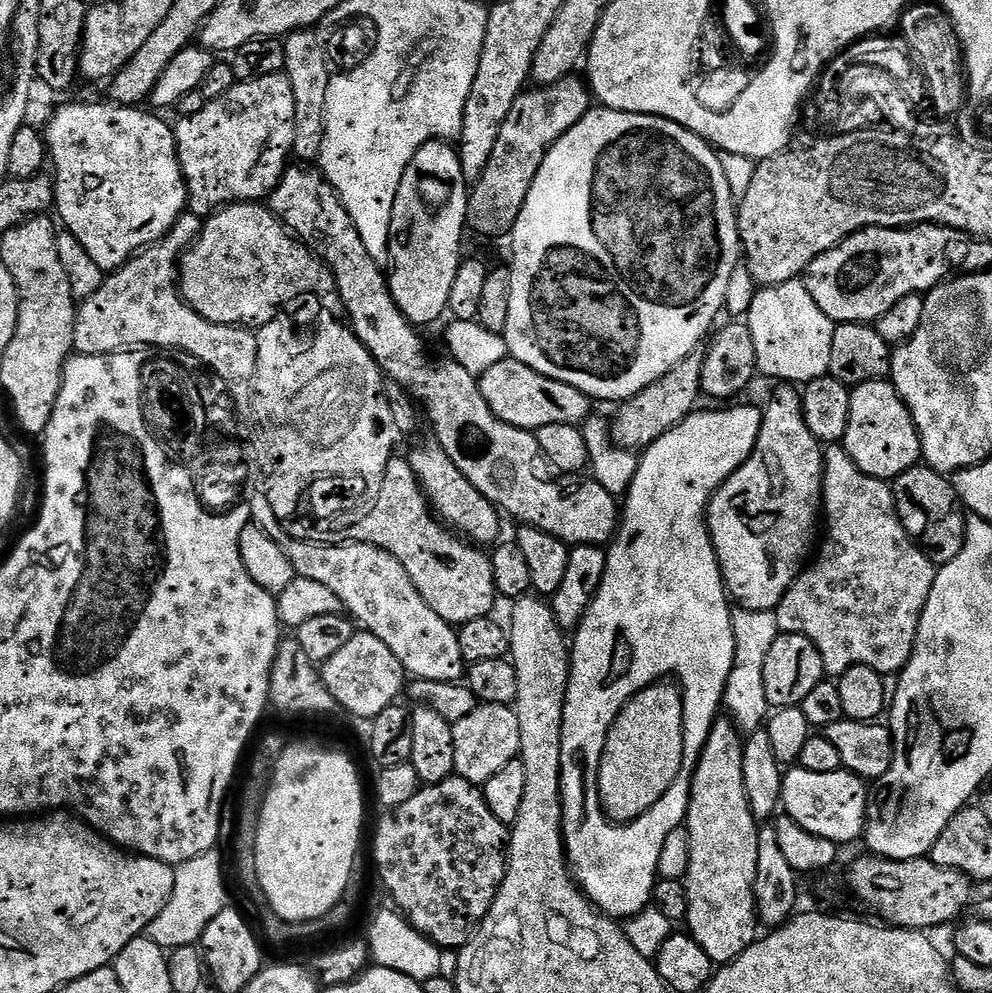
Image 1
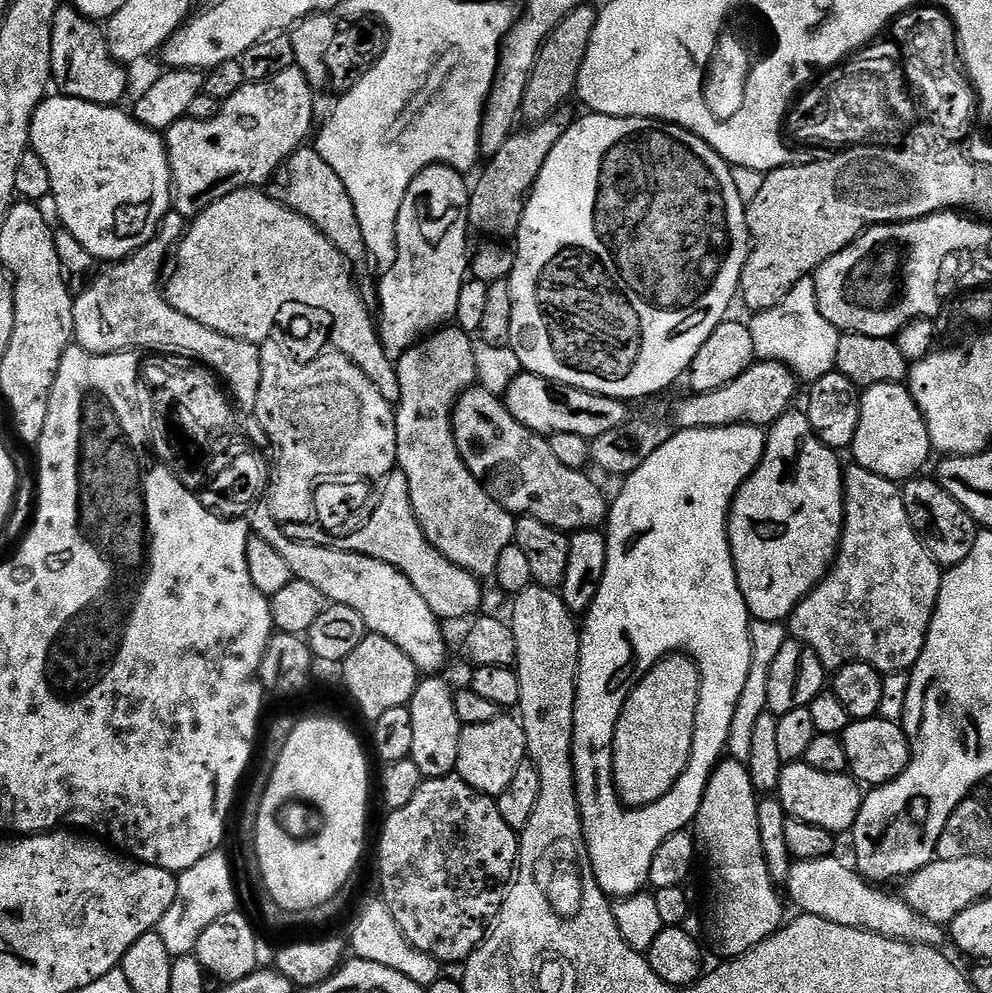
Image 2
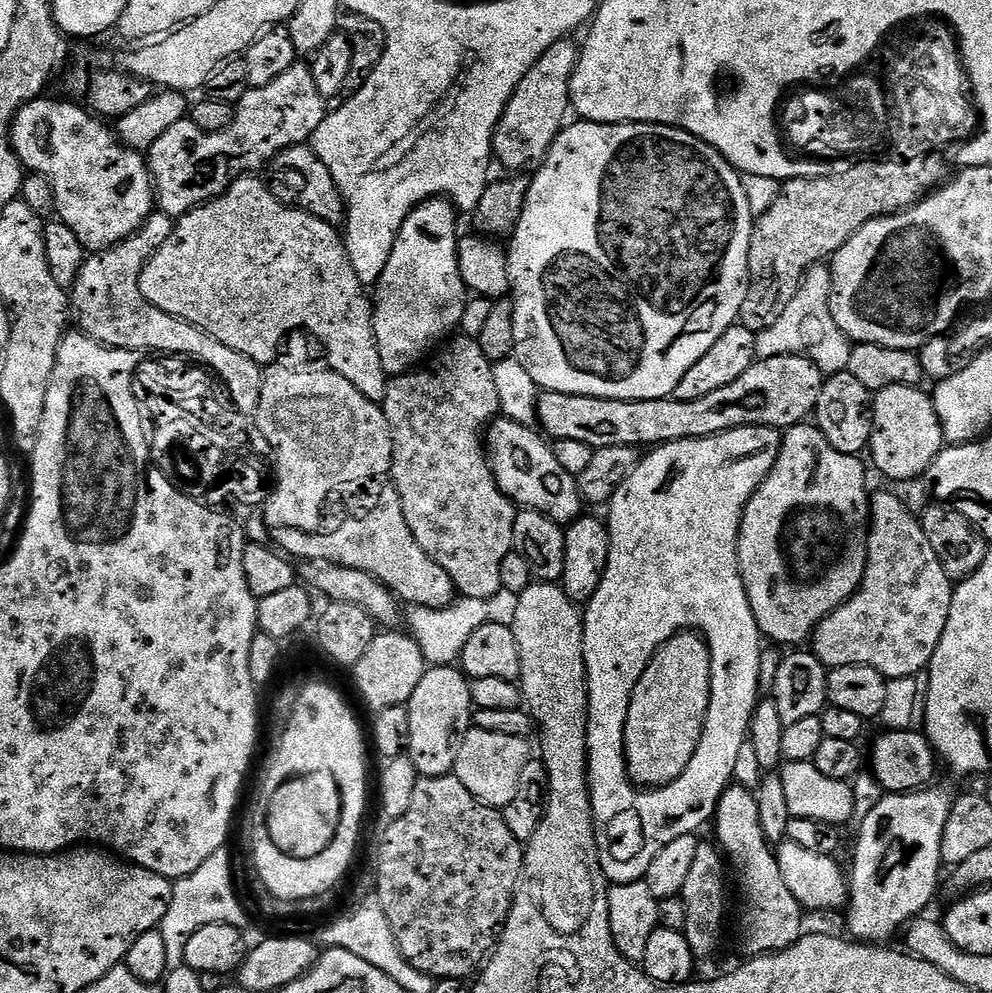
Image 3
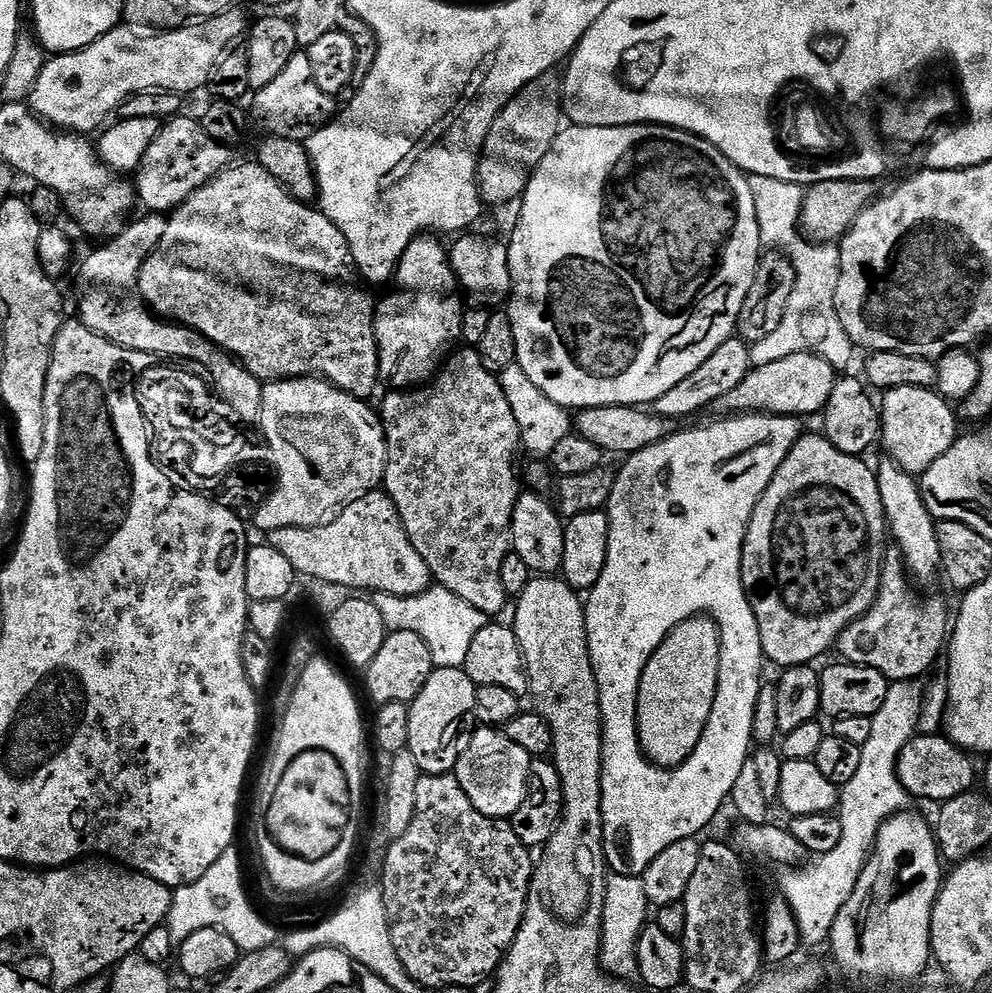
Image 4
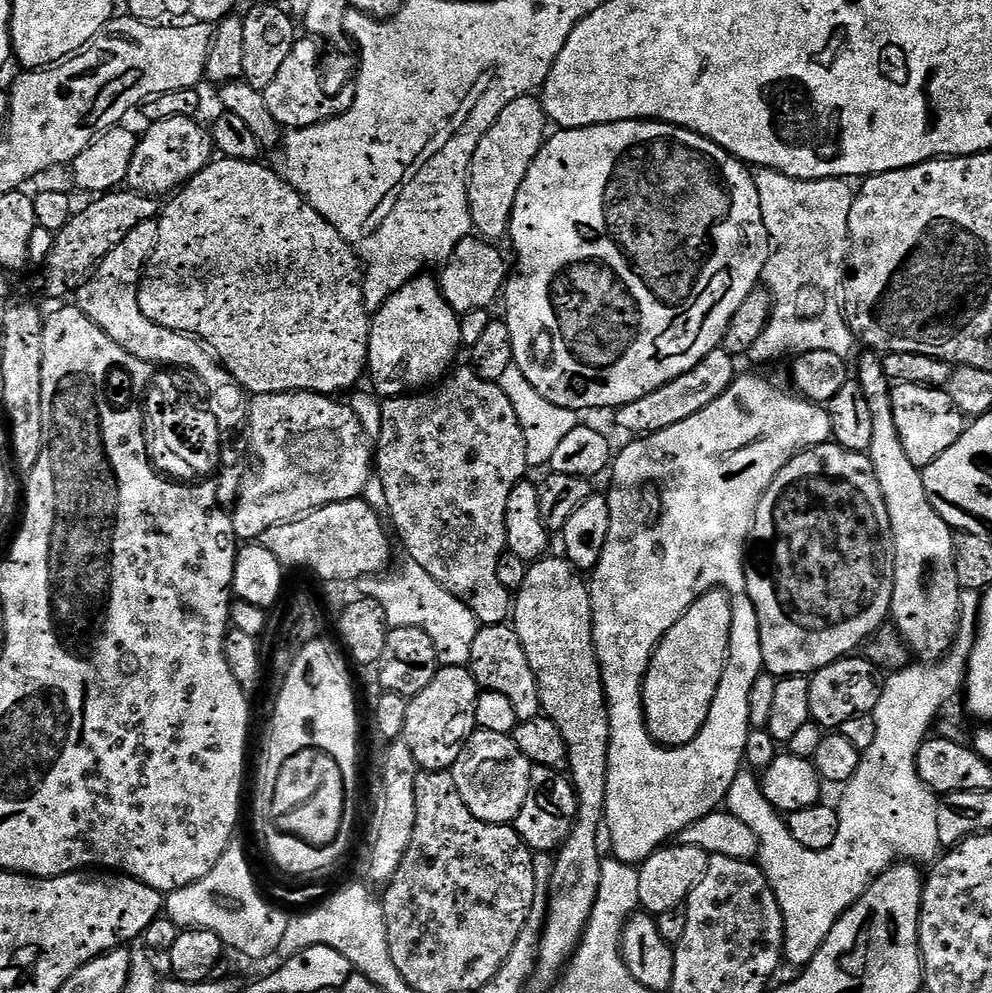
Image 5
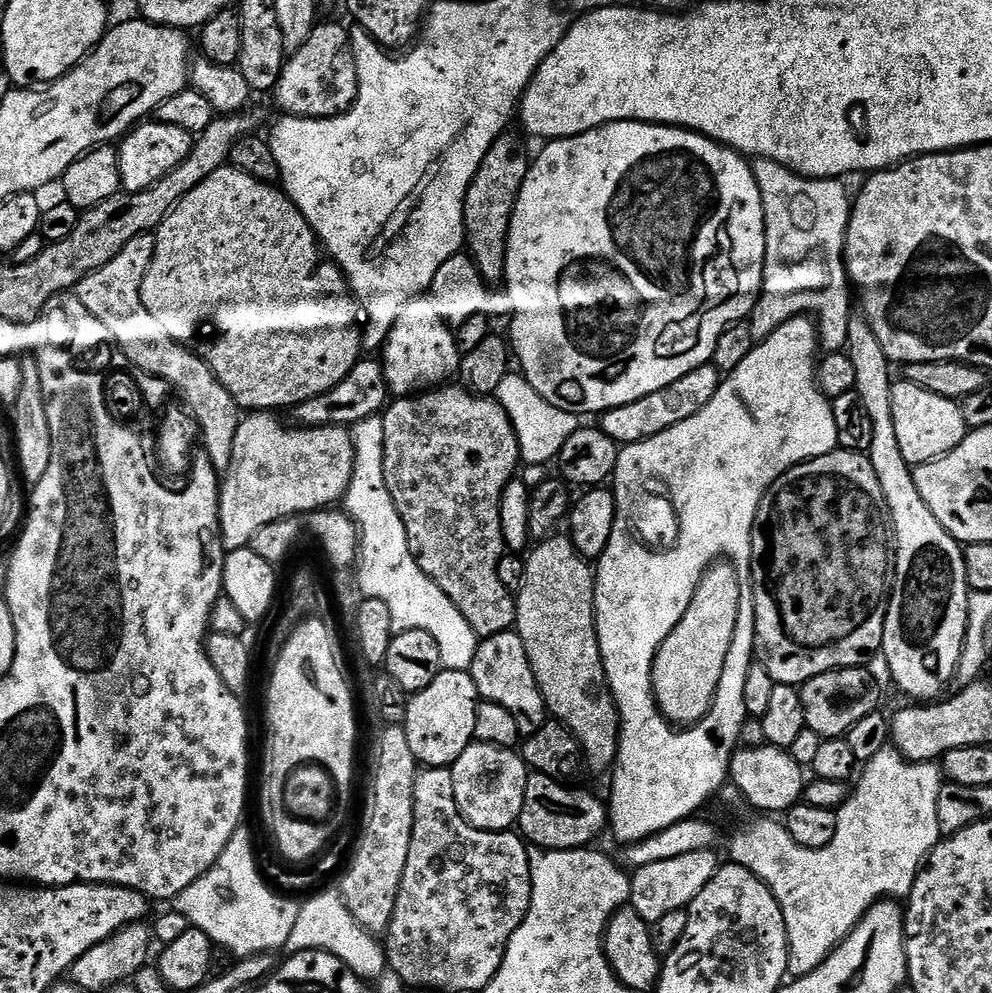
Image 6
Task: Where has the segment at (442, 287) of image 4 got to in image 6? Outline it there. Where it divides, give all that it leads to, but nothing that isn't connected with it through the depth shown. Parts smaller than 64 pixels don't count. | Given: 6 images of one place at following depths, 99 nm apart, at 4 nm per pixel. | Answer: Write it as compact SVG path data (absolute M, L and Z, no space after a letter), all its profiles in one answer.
M430 298L411 300L398 314L398 320L394 322L382 349L382 363L388 391L393 397L399 398L447 385L451 381L448 379L451 376L453 379L459 373L461 359L462 349L456 343L455 331L444 321L442 314L438 314L438 306L434 306Z

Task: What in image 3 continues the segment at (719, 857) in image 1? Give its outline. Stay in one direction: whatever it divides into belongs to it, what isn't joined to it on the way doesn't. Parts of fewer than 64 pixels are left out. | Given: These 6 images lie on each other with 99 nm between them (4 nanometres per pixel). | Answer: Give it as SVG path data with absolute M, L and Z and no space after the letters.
M737 783L725 789L716 804L715 824L715 843L726 853L731 871L734 876L736 871L736 876L740 879L744 900L752 907L752 913L748 916L748 929L744 932L747 955L754 957L769 952L781 952L791 944L796 944L802 935L800 927L804 924L805 913L798 898L790 894L790 886L786 886L786 878L782 878L776 853L762 834L762 826L758 822L758 802L753 789L743 788Z

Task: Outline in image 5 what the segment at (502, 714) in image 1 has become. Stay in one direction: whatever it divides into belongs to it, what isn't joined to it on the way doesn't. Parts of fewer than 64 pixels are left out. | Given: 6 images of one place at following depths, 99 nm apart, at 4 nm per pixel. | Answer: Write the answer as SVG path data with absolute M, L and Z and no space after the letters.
M477 730L468 739L460 757L452 763L450 771L454 786L458 786L458 794L462 794L462 802L466 802L470 814L488 824L511 825L518 810L522 810L522 802L526 802L533 767L511 736Z

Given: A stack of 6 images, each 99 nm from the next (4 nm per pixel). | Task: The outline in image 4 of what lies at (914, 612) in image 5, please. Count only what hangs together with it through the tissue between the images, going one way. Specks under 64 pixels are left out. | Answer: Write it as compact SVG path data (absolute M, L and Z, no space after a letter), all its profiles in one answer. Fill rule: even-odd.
M884 458L875 469L878 490L882 494L884 519L890 529L890 536L896 539L895 547L898 549L905 568L917 581L928 580L932 575L941 571L940 547L936 537L937 521L933 520L928 512L926 502L920 493L917 477L911 476L902 470L893 460ZM917 576L917 577L916 577Z

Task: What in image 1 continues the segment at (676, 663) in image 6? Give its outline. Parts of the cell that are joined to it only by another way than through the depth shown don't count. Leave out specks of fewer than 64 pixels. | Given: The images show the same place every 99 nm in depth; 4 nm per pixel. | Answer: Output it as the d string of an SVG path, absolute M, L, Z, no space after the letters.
M657 682L636 693L608 731L604 753L598 757L600 806L609 820L618 824L630 824L650 811L664 797L684 767L684 693L675 683Z

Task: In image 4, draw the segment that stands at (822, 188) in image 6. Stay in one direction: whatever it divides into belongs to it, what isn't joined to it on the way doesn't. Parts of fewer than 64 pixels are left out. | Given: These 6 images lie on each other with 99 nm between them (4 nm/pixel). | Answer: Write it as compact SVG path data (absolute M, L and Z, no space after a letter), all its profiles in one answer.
M748 176L748 181L750 194L754 194L761 245L773 244L781 248L785 252L783 255L790 261L791 275L792 272L796 275L790 280L788 305L782 314L782 322L778 322L778 330L774 330L770 338L762 338L762 342L751 345L752 368L770 366L770 362L778 362L778 358L790 358L790 354L809 352L826 358L832 368L844 370L852 360L854 345L838 318L834 302L840 273L839 247L832 242L809 242L802 235L800 215L805 189L801 185L761 176Z

